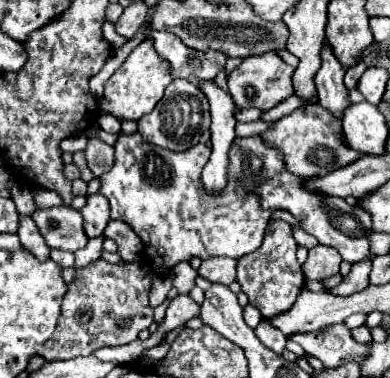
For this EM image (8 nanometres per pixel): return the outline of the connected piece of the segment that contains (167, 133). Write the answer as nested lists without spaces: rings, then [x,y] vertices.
[[[175,79],[165,89],[165,95],[157,103],[157,107],[151,113],[143,115],[137,125],[139,125],[141,137],[147,143],[153,143],[153,145],[169,149],[169,151],[187,151],[199,143],[203,131],[207,131],[211,125],[209,101],[201,89],[193,87],[193,83],[189,83],[185,79]]]

